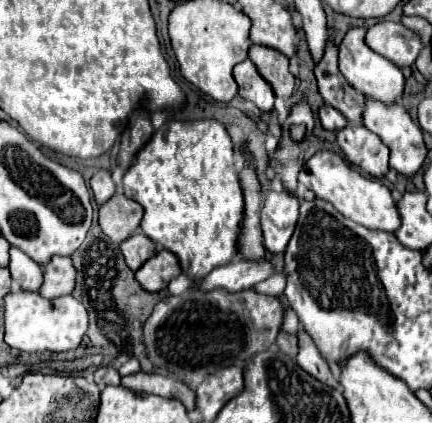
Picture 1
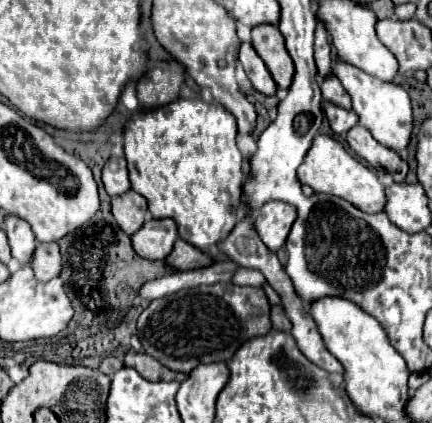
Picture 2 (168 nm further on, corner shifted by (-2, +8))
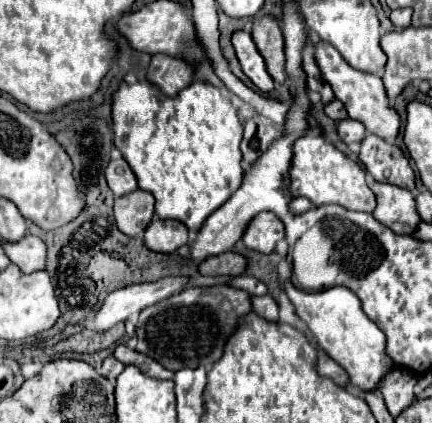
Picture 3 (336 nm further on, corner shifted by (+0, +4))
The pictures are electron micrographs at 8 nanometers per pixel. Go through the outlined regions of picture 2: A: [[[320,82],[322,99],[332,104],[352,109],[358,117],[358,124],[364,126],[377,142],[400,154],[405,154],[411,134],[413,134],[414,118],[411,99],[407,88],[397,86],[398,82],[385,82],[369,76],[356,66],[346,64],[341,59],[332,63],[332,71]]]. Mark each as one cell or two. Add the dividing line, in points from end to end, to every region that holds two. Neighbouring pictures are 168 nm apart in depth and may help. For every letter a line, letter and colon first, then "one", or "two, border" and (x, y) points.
A: two, border (332, 71), (349, 94), (352, 108)

